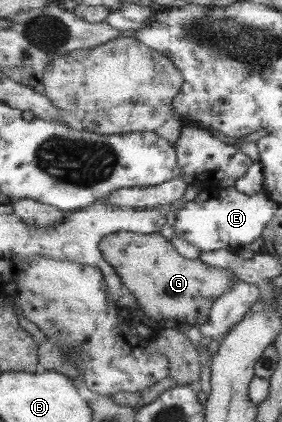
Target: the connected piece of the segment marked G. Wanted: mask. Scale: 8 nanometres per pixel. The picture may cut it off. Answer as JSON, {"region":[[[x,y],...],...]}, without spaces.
{"region":[[[114,231],[104,235],[98,243],[103,260],[119,276],[126,292],[136,298],[136,304],[161,331],[177,328],[179,323],[203,325],[211,304],[227,293],[236,277],[219,268],[207,266],[199,259],[185,259],[159,233],[138,234]]]}

